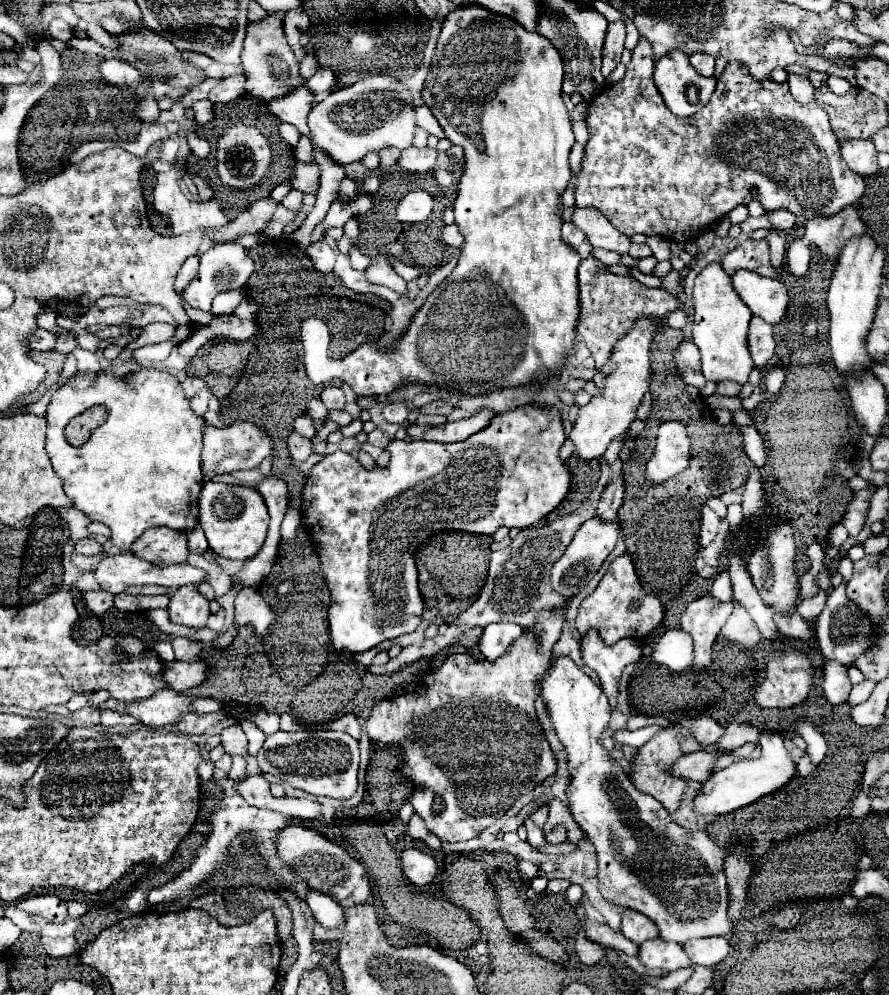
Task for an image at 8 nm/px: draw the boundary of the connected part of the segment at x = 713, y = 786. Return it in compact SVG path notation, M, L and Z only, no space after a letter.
M761 732L761 756L755 760L733 762L731 766L717 770L709 782L703 784L703 792L695 798L695 810L699 814L727 814L745 808L759 798L765 798L783 786L787 786L797 776L797 762L787 752L781 734Z

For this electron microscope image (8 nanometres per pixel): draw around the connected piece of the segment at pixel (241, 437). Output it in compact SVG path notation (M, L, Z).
M235 422L225 428L215 428L211 424L205 426L205 440L203 440L203 454L201 454L201 468L203 468L205 482L219 474L257 468L261 460L265 460L267 456L271 456L271 440L265 432L261 432L251 422Z

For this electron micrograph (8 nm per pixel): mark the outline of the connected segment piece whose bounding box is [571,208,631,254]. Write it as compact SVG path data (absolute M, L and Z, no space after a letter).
M575 208L571 222L583 230L591 246L613 250L617 254L627 254L631 242L625 234L617 232L613 224L595 208Z

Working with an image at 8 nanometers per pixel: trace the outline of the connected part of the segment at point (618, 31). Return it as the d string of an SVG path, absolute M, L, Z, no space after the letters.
M611 22L607 28L607 36L603 42L603 76L607 78L615 66L621 60L621 52L623 52L623 42L625 42L625 24L623 22Z

